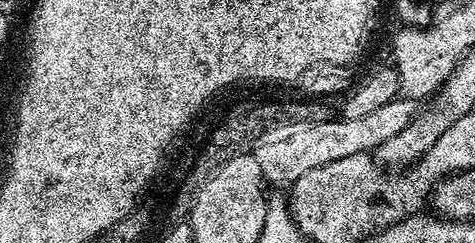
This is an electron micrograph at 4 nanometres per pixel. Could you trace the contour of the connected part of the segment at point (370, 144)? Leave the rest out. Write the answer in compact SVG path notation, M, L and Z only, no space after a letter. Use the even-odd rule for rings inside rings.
M398 96L393 102L384 104L362 119L335 116L328 122L290 122L283 128L282 134L271 132L262 134L252 153L256 164L260 164L260 172L267 183L293 184L296 180L300 180L300 176L304 176L304 172L320 168L320 164L344 160L344 156L377 151L378 146L384 144L384 140L392 140L396 132L408 128L410 121L419 113L420 106L415 99Z

